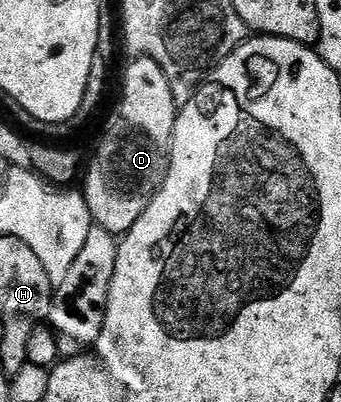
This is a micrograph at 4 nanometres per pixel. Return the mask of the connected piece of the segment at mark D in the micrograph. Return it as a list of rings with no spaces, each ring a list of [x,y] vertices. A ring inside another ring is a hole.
[[[134,56],[132,60],[125,69],[121,102],[102,131],[93,158],[88,158],[83,169],[83,194],[93,224],[115,235],[129,233],[161,190],[169,170],[169,149],[179,112],[163,67],[149,57]]]

